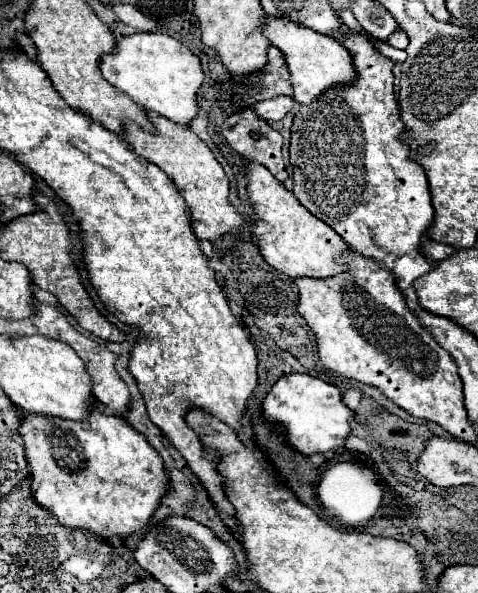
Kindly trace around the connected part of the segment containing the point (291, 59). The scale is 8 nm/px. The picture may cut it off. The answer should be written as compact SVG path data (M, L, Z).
M266 18L264 32L272 42L272 46L280 48L282 54L286 56L290 68L290 82L294 84L294 100L298 104L312 104L328 88L336 84L344 84L344 86L354 84L358 80L354 58L338 40L330 36L322 36L318 32L310 32L290 20L274 20L274 18Z

